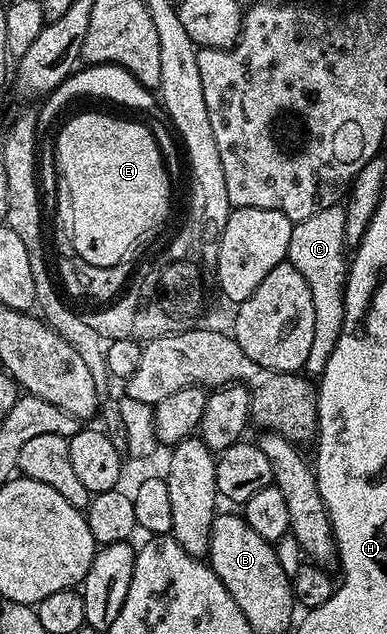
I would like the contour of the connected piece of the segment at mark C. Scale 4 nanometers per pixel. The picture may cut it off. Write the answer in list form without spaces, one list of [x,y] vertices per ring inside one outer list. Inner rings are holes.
[[[338,204],[307,216],[307,220],[296,223],[291,232],[291,244],[287,261],[307,280],[311,288],[311,300],[315,304],[315,340],[311,340],[311,352],[305,361],[304,373],[319,376],[335,352],[339,332],[345,315],[345,280],[347,277],[347,250],[345,254],[345,207]]]

